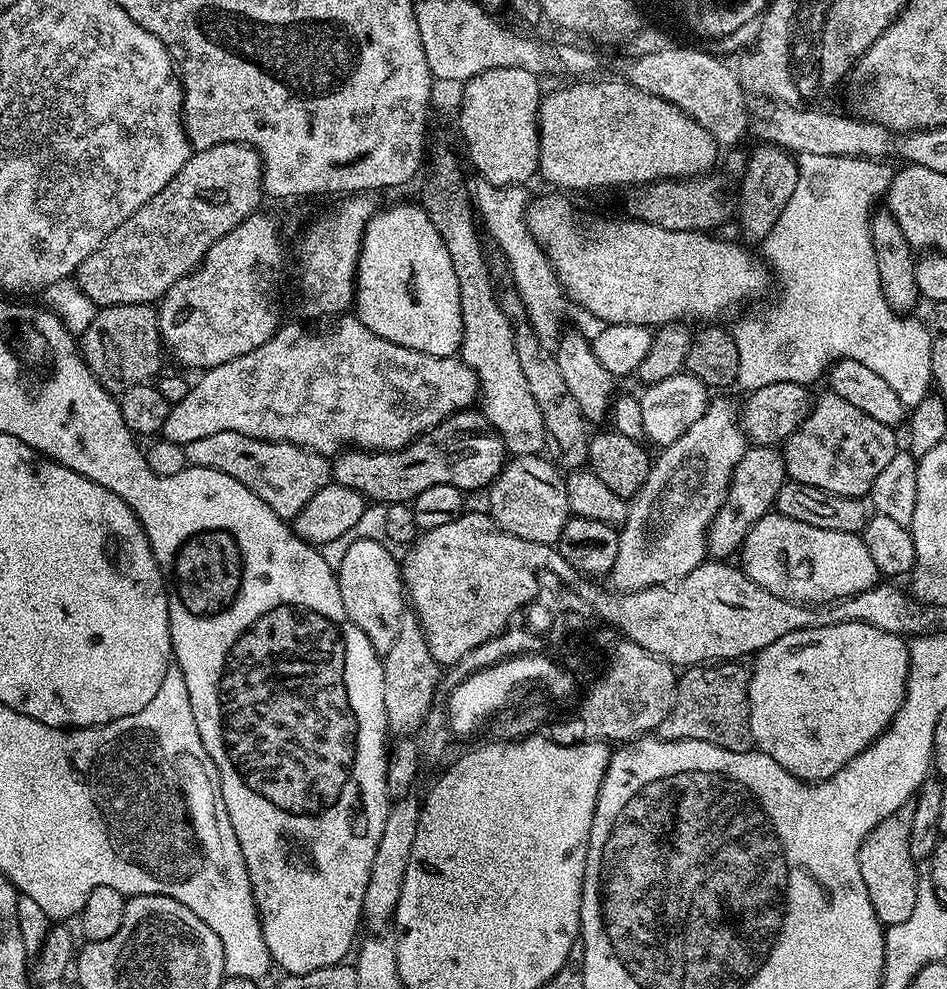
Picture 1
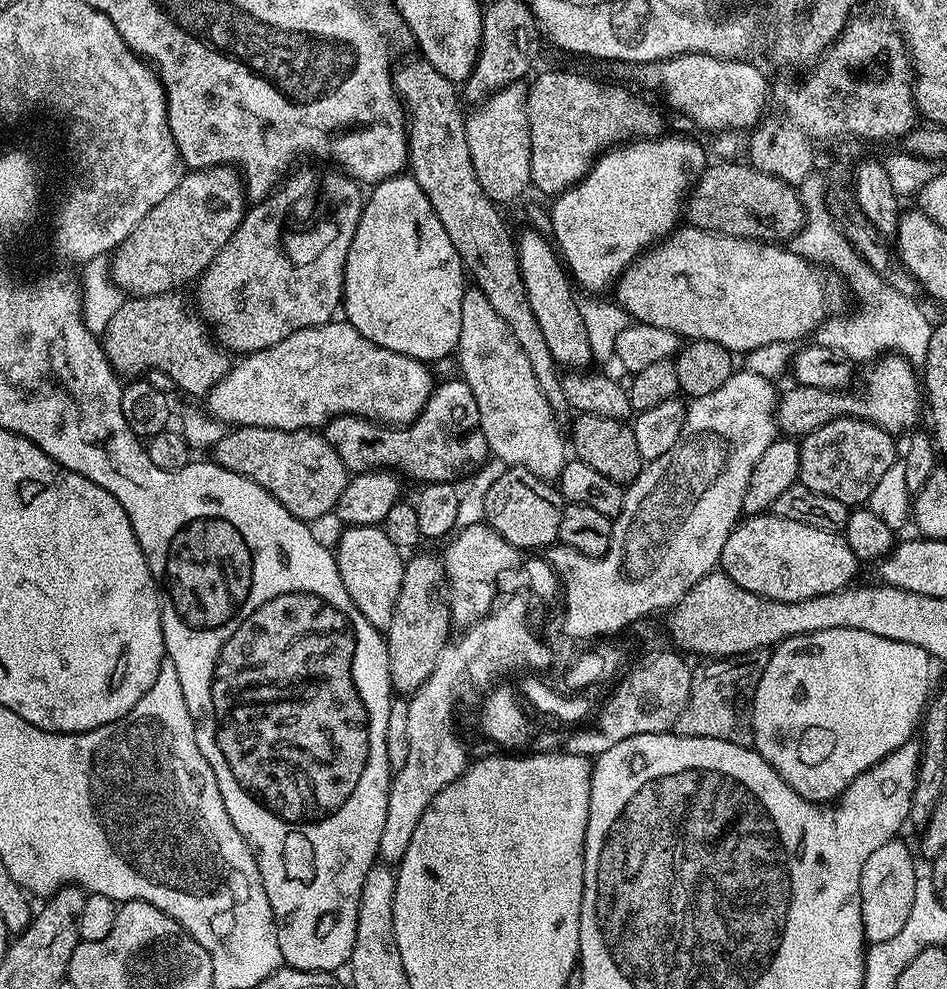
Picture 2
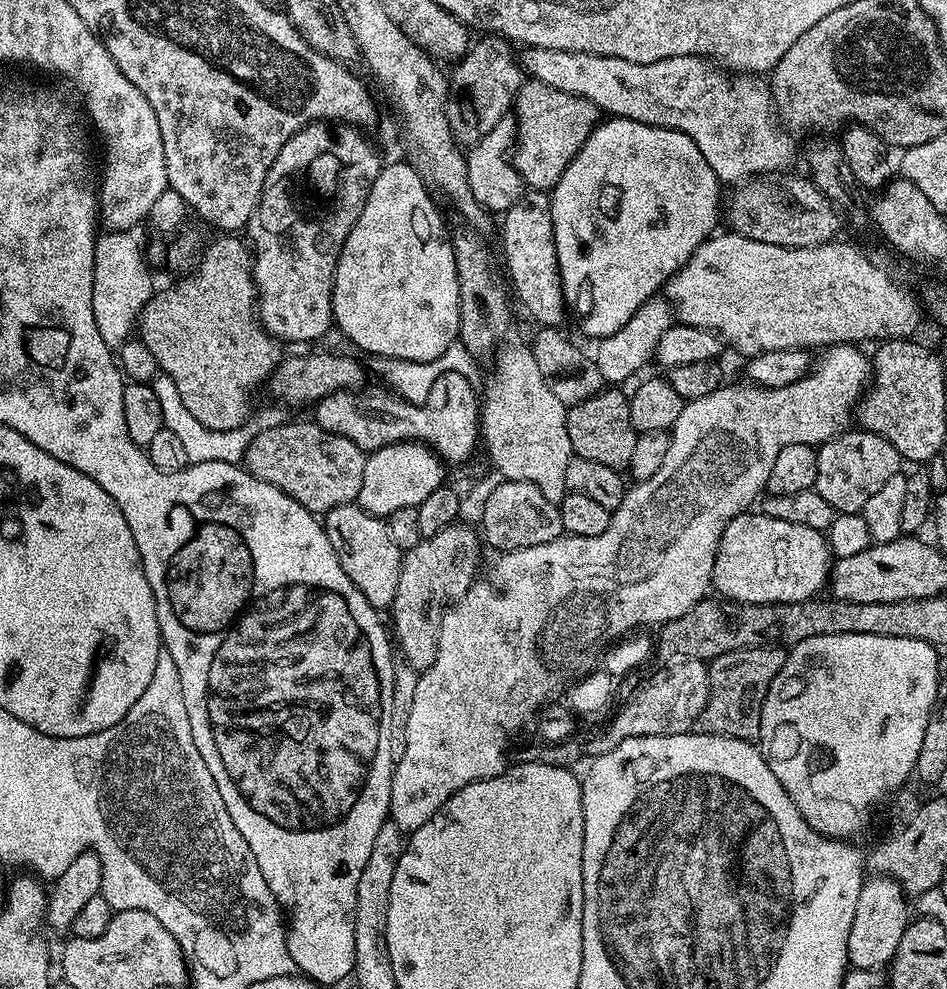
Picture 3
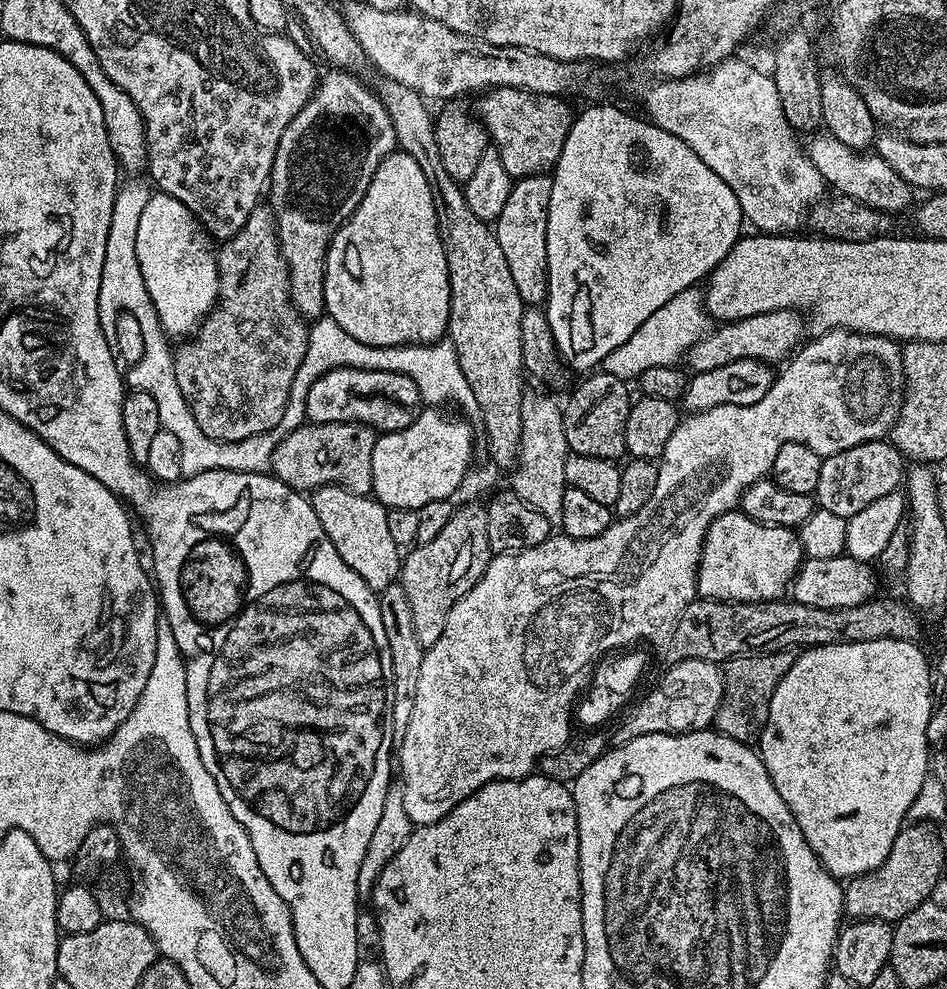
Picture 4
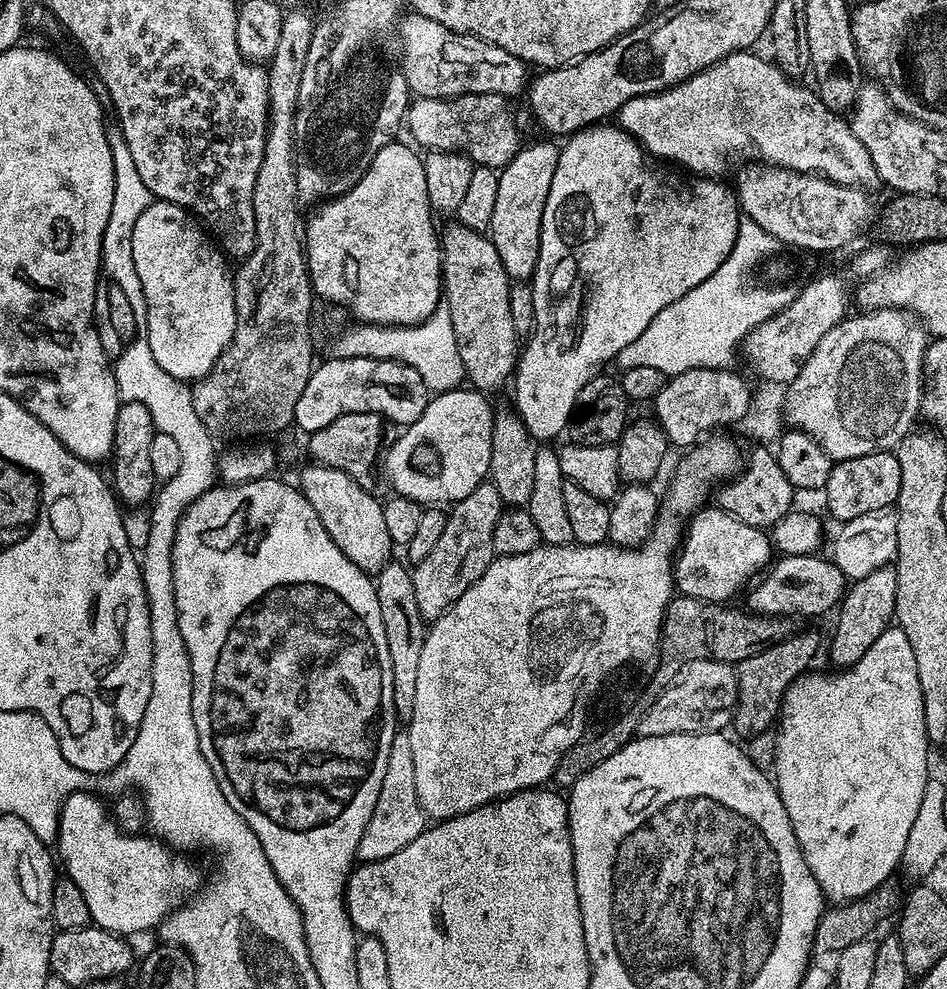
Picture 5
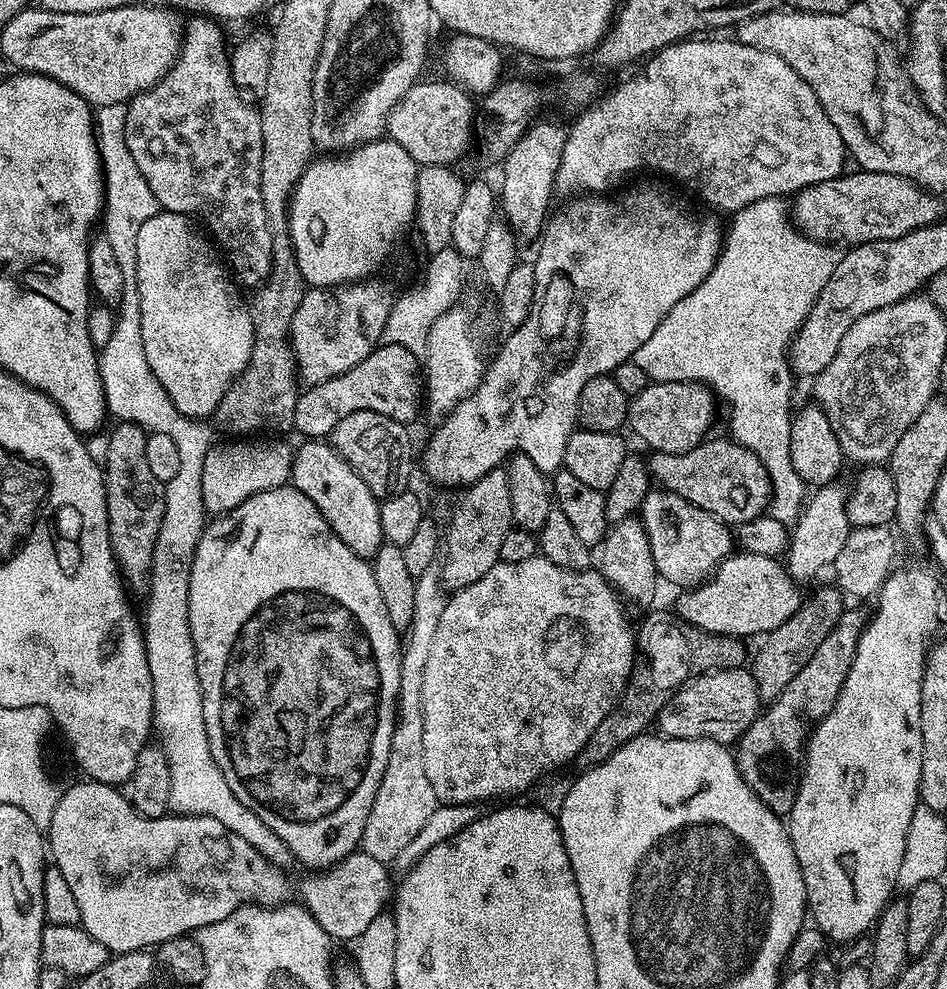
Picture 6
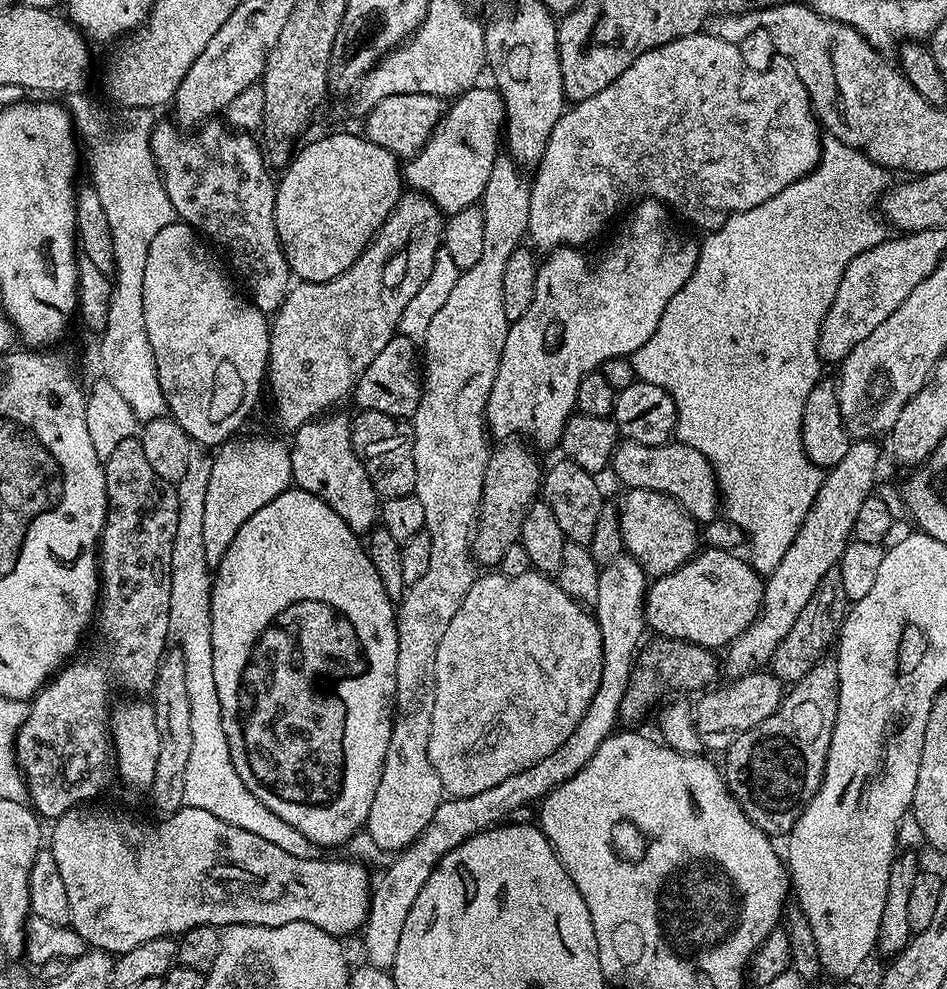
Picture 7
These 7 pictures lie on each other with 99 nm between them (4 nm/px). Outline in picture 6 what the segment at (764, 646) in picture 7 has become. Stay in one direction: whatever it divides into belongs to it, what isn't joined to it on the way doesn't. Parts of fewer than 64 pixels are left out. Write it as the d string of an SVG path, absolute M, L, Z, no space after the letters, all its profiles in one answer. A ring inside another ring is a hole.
M833 482L817 487L806 503L790 532L786 549L786 567L797 581L812 580L823 568L831 569L838 558L838 550L846 544L850 531L848 522L848 492Z

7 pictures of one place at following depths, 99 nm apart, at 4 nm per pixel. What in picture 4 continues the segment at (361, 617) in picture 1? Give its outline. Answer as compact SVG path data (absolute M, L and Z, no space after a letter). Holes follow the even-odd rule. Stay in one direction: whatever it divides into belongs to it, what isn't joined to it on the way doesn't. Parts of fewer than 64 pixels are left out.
M337 484L316 489L311 493L310 499L314 514L318 514L318 522L322 522L322 530L326 530L326 538L330 538L330 542L334 542L334 550L338 550L342 562L346 562L346 566L350 566L350 570L354 570L354 574L358 574L358 578L362 578L362 582L366 582L366 586L370 586L373 592L378 594L386 586L399 581L402 549L390 535L386 522L388 509L379 500L371 495L359 496Z

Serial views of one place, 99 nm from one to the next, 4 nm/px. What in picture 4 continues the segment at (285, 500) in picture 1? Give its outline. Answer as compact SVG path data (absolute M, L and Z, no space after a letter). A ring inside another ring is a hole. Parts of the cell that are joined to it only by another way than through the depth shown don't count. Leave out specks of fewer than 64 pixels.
M307 422L290 434L274 450L271 475L295 492L311 494L322 486L337 484L359 496L371 493L374 482L372 455L377 433L354 422Z

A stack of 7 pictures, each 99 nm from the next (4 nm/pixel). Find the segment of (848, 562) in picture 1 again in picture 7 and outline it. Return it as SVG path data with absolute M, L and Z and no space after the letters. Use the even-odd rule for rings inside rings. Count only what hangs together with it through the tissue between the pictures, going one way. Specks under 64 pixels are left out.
M633 488L623 494L624 504L621 503L619 509L624 550L640 563L645 576L655 578L670 574L696 555L702 536L697 521L678 501L661 492L641 488Z

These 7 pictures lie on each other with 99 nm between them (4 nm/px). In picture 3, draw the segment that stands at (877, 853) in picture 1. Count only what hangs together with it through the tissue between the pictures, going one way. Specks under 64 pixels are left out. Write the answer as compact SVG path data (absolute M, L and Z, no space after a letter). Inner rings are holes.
M872 874L865 879L858 894L854 922L850 922L848 963L852 968L878 970L882 968L882 964L891 965L894 954L898 950L898 942L902 942L902 934L906 934L906 926L910 922L908 903L910 900L903 886L893 876Z

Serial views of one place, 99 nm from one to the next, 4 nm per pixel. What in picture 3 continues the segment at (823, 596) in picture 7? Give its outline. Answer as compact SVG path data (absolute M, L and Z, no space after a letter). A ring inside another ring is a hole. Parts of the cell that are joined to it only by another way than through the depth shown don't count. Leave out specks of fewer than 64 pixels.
M780 646L735 648L708 664L708 697L698 721L699 731L753 742L760 739L762 702L770 682L782 670L786 652Z

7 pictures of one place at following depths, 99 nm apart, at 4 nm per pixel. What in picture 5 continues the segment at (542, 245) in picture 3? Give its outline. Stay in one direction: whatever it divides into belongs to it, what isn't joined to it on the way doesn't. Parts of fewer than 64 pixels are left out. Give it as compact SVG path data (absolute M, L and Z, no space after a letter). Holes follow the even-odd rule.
M536 140L525 148L524 145L517 147L514 158L498 172L498 198L494 202L494 215L490 217L487 235L494 242L494 250L498 250L498 258L502 258L502 266L506 266L506 274L516 282L531 281L538 266L542 214L560 157L560 148L548 140Z

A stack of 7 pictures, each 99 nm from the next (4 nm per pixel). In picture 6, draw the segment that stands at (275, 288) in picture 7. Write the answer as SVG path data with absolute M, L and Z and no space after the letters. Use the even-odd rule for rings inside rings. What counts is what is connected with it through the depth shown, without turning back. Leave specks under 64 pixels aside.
M200 18L200 21L193 28L190 28L187 35L183 37L180 45L180 56L174 62L171 70L150 90L139 92L133 100L128 101L126 105L128 113L126 114L124 137L126 138L126 146L130 150L130 156L137 163L138 170L142 170L142 176L146 178L146 184L150 186L157 205L166 212L181 212L183 216L195 218L197 221L204 220L205 226L209 228L207 231L210 233L211 239L219 245L222 252L222 247L224 247L225 253L223 252L223 255L226 257L227 267L234 273L235 279L245 289L248 287L249 290L252 290L263 284L272 273L272 231L268 225L266 206L263 205L262 186L260 185L260 171L262 170L262 122L260 121L259 107L245 99L240 91L237 90L236 84L232 80L230 56L226 50L224 53L224 36L220 33L220 28L221 25L211 18Z

